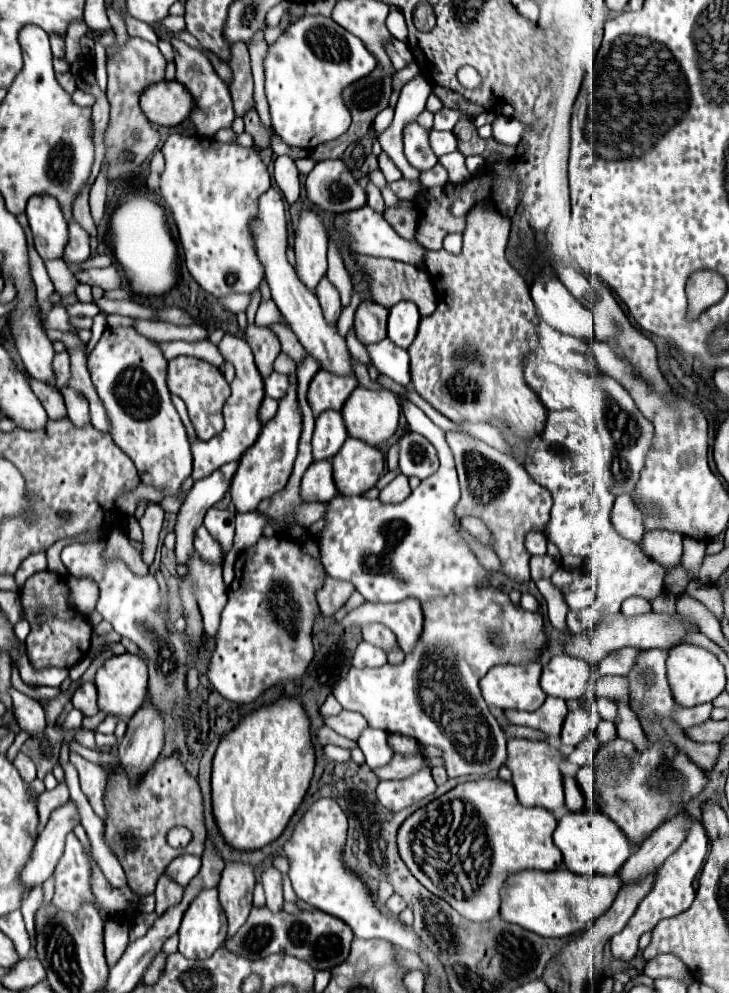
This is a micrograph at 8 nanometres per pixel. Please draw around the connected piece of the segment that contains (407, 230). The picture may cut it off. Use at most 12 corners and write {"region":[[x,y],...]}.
{"region":[[411,200],[383,216],[401,238],[415,240],[417,210]]}

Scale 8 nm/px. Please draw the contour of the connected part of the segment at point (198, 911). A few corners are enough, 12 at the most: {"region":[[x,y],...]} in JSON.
{"region":[[217,888],[203,889],[179,928],[179,952],[205,960],[227,938]]}

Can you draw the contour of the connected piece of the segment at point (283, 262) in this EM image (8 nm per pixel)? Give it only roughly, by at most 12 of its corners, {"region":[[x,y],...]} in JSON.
{"region":[[261,194],[253,222],[273,302],[321,370],[355,376],[337,324],[285,258],[285,206]]}

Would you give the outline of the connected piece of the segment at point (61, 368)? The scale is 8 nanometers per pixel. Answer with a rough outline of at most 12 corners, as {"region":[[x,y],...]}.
{"region":[[57,352],[55,386],[61,390],[69,382],[69,354]]}

